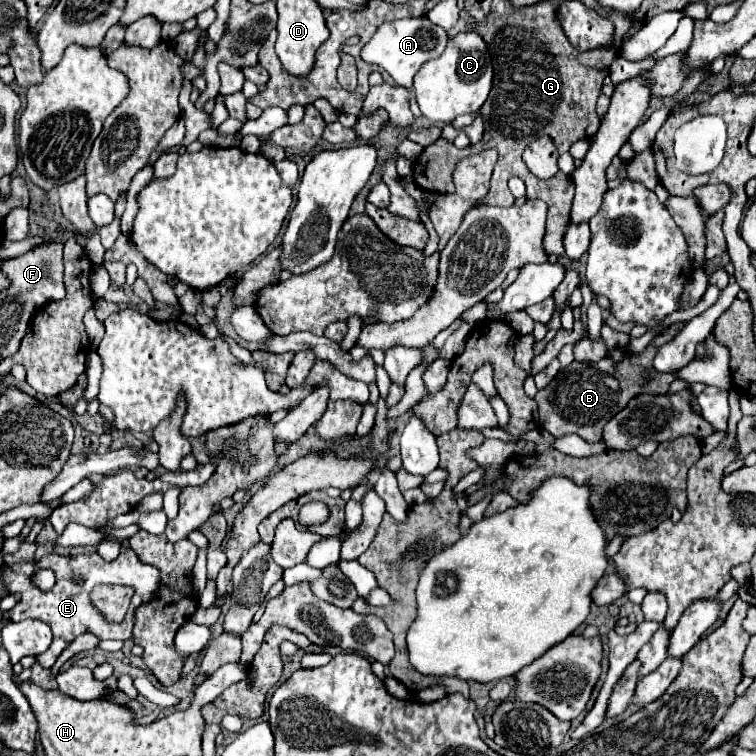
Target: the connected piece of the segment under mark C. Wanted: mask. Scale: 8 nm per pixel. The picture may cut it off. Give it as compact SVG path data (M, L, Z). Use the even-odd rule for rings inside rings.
M476 32L450 38L444 54L428 60L414 76L414 94L422 114L434 124L450 124L460 114L478 114L492 88L492 62L484 40Z

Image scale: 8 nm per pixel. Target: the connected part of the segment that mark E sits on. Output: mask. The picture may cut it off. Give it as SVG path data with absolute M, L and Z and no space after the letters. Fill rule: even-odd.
M128 548L128 550L120 552L120 556L114 562L106 562L98 554L72 556L72 558L64 558L64 556L52 554L52 556L46 556L46 558L38 560L36 564L12 564L12 566L4 564L4 582L6 582L10 594L20 594L22 596L22 600L10 610L10 620L12 622L20 622L20 620L32 618L32 620L46 622L52 628L54 640L52 640L50 648L44 654L36 656L36 660L44 668L50 668L50 666L54 666L54 662L60 656L60 652L76 636L80 636L84 632L92 632L100 640L106 640L106 638L128 640L132 636L132 628L134 628L134 610L138 606L142 606L142 602L150 602L150 598L154 598L154 594L158 592L158 586L162 584L162 574L158 574L158 568L154 568L150 564L142 564L136 558L134 550ZM38 568L52 568L56 572L56 584L54 584L52 590L42 592L42 590L38 590L30 582L30 576ZM98 584L122 584L122 586L132 586L134 588L134 596L132 596L132 602L130 602L130 610L128 610L126 618L120 624L108 622L102 616L102 612L92 604L90 592Z

